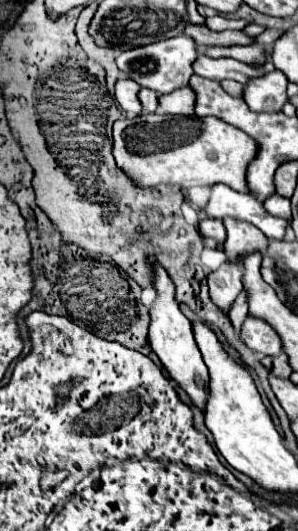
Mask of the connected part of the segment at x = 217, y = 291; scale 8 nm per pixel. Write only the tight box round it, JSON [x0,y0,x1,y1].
[207,262,243,316]

